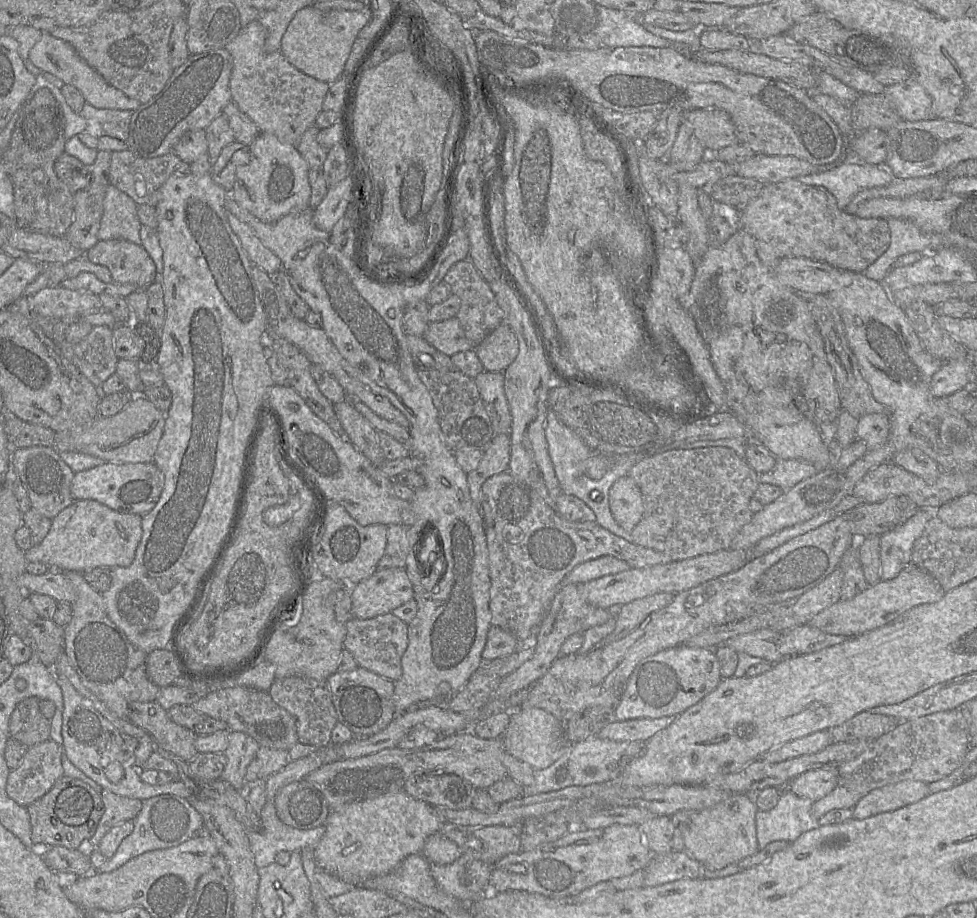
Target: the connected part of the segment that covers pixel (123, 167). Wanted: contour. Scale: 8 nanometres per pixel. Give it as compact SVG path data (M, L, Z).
M129 149L111 152L109 182L118 190L127 194L136 205L146 204L156 207L159 190L166 180L173 175L190 173L190 165L178 158L173 152L156 158L141 158Z

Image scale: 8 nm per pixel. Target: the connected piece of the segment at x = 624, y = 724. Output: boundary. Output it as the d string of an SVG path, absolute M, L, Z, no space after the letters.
M676 716L656 719L639 718L625 721L613 721L603 727L597 734L602 739L613 741L642 741L645 742L659 731L667 728Z

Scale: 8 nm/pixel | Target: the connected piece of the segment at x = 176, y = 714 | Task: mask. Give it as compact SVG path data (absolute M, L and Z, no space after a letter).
M175 705L168 710L168 714L173 722L192 730L197 736L220 730L229 731L226 722L201 713L189 705Z

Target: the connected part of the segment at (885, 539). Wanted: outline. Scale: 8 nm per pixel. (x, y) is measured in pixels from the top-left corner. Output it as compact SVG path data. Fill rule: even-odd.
M920 508L905 523L880 536L880 581L895 578L911 562L914 542L932 515L932 511Z

